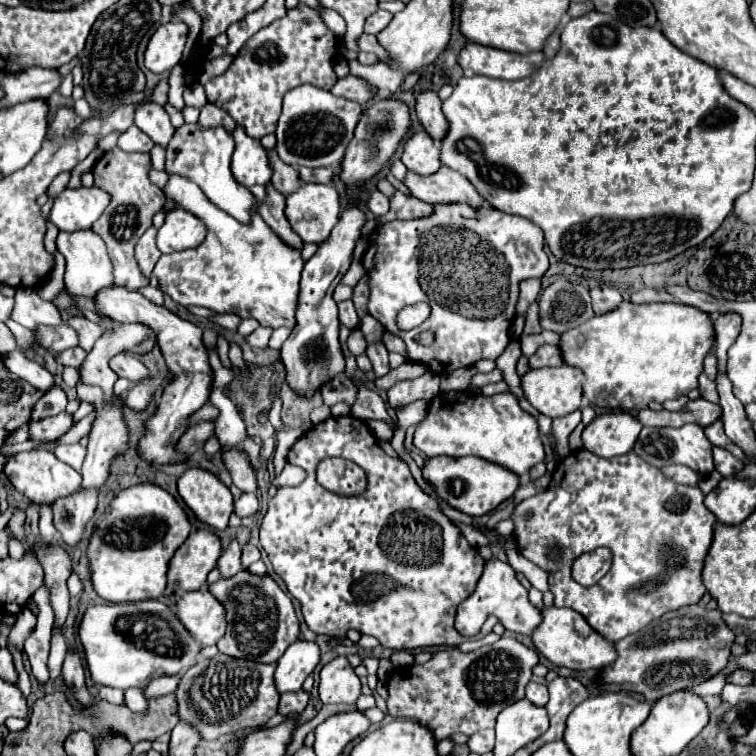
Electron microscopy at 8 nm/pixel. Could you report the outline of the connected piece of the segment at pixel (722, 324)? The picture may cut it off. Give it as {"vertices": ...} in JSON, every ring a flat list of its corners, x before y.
{"vertices":[[722,313,716,319,716,357,718,357,718,369,724,373,726,371,726,351,730,349,730,345,734,343,734,339,738,337,742,327,742,317,738,313]]}

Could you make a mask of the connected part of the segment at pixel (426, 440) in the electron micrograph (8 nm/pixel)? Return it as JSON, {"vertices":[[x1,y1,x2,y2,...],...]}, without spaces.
{"vertices":[[474,391,438,393,428,405,428,415,424,421,416,425,414,447,426,453,426,457,476,455,504,465,522,479,528,475,530,467,544,461,544,445,538,423,520,407,512,391,490,397]]}

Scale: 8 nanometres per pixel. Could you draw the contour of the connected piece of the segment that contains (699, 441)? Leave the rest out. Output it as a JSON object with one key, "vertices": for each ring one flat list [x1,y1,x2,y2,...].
{"vertices":[[696,423,682,425,682,427,644,427,640,431,638,443,634,445,634,451,638,457,642,457,646,463,654,467,666,467,672,463,680,463,690,467,696,473,710,473,714,471,714,461,712,461,712,443,706,439,704,429,698,427]]}

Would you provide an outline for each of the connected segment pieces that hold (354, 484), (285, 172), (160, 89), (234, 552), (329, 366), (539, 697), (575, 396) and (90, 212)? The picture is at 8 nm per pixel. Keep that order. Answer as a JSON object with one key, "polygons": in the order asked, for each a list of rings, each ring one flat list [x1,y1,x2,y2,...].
{"polygons":[[[326,457,316,467,316,477,322,487,340,495,356,495,366,489,364,471,346,459]],[[268,149,268,161,270,161,270,167,274,171,272,175,272,183,274,187,278,187,278,191,282,191,284,195,290,195,292,191,296,191,296,187,300,185,300,179,298,179,298,171,294,167,290,167,288,163,284,163,276,149]],[[166,79,160,81,160,83,156,85,152,97,148,97,146,101,154,101,154,103,158,103,158,105,164,105,164,103,168,101,168,81,166,81]],[[236,541,230,543,230,547,222,553,220,561,218,561,218,571,220,577,232,577,240,571,240,545]],[[354,205,344,209,338,225,332,229,326,243,322,243,314,253,314,257,310,257,304,265,300,293,298,293,296,327,292,329,292,335,286,339,286,343,280,349,282,363,286,365,286,373,288,373,286,381,294,391,302,395,312,395,314,391,320,389,324,381,344,371,344,355,338,343,338,329,340,329,338,309,336,309,336,301,332,299,332,293,352,263,352,251,356,239,360,237,360,229,364,221,366,221,364,213]],[[530,681,530,683,526,685,526,699,532,701,534,705,546,705,546,699,548,699,548,687,542,685,542,683]],[[570,365,532,369,520,379,528,403,550,419,564,417,580,407,582,383,584,373]],[[98,187,64,189,50,211,50,221,60,231,78,231,92,227,110,205,110,195]]]}

